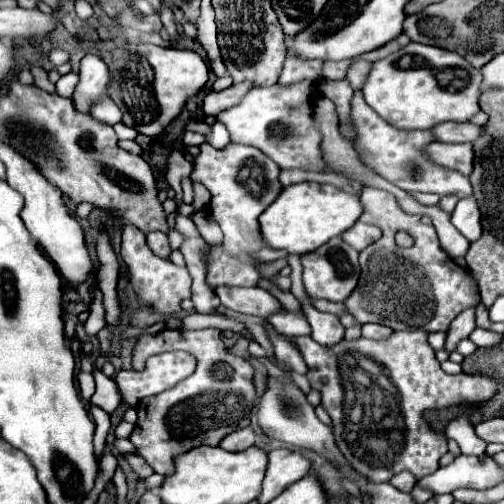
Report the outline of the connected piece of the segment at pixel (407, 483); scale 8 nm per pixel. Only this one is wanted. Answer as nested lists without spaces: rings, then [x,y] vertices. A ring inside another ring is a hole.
[[[403,470],[403,472],[399,472],[393,480],[391,480],[391,484],[395,486],[395,488],[399,488],[399,490],[403,490],[403,492],[411,492],[411,488],[415,486],[415,476],[411,474],[411,472],[407,472],[407,470]]]

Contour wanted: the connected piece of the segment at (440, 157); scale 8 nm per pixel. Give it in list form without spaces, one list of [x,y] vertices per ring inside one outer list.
[[[431,142],[425,146],[425,154],[431,156],[439,166],[451,168],[469,176],[473,170],[473,146],[471,144],[441,144]]]

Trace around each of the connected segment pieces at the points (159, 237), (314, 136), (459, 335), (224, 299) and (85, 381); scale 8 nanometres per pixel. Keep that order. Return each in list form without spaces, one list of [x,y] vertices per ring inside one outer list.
[[[149,232],[149,234],[147,234],[147,244],[149,244],[149,248],[151,248],[159,258],[167,258],[169,252],[171,252],[167,234],[163,234],[163,232]]]
[[[301,82],[297,86],[281,88],[253,88],[237,106],[219,112],[217,122],[225,124],[231,142],[249,144],[263,150],[279,168],[303,168],[303,170],[323,170],[325,162],[321,158],[319,142],[321,134],[315,128],[313,104],[309,104],[311,82]]]
[[[475,306],[463,310],[449,326],[447,330],[447,344],[445,344],[445,350],[447,352],[453,352],[455,350],[455,344],[463,338],[469,338],[469,334],[475,330]]]
[[[219,286],[215,288],[217,298],[229,310],[267,318],[269,314],[281,310],[281,304],[263,288],[237,288],[237,286]]]
[[[79,372],[77,382],[79,382],[79,388],[81,388],[81,398],[83,398],[85,402],[89,402],[89,398],[91,398],[91,396],[93,396],[93,392],[95,392],[93,376],[91,376],[89,372]]]

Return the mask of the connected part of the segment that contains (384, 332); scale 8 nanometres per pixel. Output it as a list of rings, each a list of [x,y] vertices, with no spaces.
[[[363,324],[363,336],[373,338],[373,340],[385,340],[393,330],[381,324]]]

